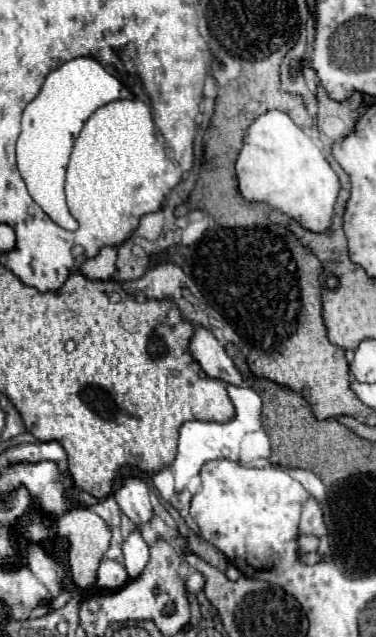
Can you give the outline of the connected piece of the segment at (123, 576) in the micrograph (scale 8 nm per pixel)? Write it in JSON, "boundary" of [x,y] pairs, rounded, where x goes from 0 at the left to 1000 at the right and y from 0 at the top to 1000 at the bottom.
{"boundary":[[[293,878],[271,881],[266,900],[261,900],[261,912],[255,912],[261,925],[303,928],[303,925],[319,925],[335,912],[340,912],[340,900],[335,900],[335,893],[330,893],[324,884],[293,881]]]}

